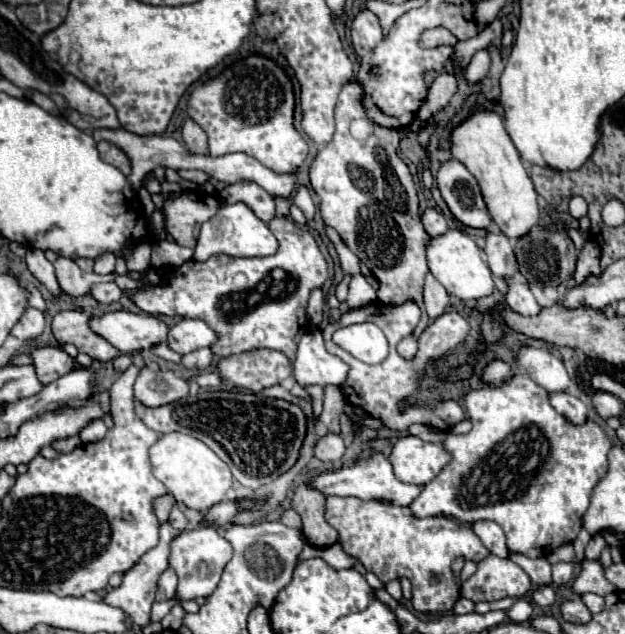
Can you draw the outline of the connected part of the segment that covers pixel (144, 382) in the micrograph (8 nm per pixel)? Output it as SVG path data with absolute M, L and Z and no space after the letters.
M142 367L134 383L134 397L140 403L144 403L144 407L162 407L180 401L186 395L188 395L186 379L176 377L168 369Z

